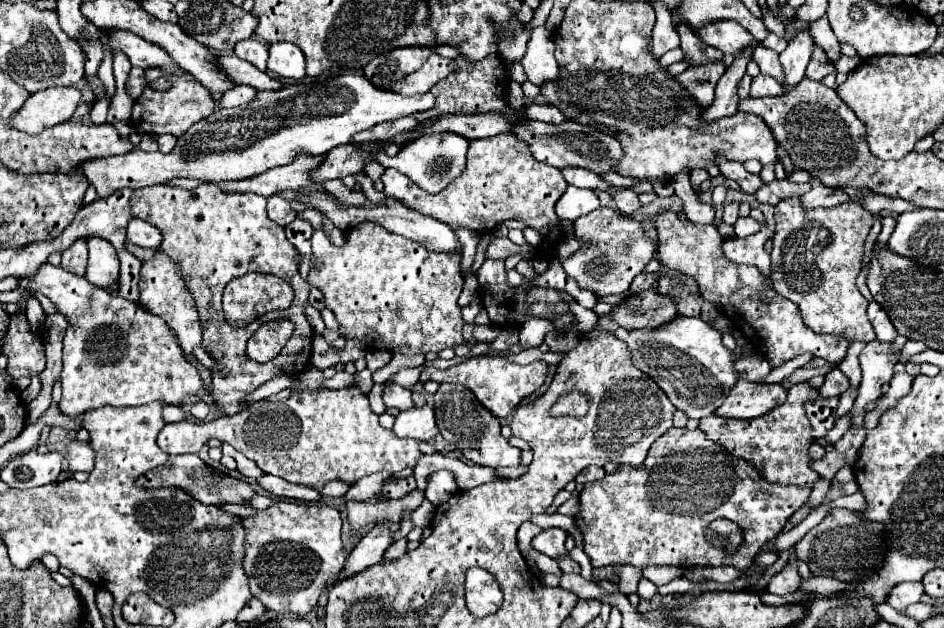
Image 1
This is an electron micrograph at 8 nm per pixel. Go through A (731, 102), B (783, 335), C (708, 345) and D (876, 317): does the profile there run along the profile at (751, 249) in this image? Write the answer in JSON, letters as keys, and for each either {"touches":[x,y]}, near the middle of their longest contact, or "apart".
{"A":"apart","B":{"touches":[741,263]},"C":"apart","D":"apart"}

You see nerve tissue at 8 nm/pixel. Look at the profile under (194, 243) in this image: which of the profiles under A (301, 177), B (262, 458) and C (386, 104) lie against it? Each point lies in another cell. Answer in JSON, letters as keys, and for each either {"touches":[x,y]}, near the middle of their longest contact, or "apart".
{"A":{"touches":[241,191]},"B":{"touches":[235,413]},"C":{"touches":[209,181]}}

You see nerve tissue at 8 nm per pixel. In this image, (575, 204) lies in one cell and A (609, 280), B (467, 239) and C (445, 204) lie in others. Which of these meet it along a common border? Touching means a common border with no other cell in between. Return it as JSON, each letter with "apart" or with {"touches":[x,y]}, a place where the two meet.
{"A":{"touches":[587,214]},"B":"apart","C":{"touches":[557,202]}}

